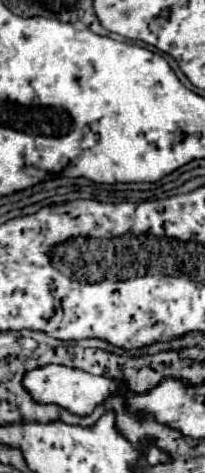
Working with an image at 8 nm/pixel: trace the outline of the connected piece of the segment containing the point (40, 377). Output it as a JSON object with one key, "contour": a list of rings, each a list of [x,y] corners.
{"contour":[[[47,365],[35,371],[29,371],[23,379],[23,385],[31,391],[33,399],[39,399],[39,403],[59,403],[63,409],[77,413],[77,415],[87,415],[95,409],[95,405],[103,403],[115,387],[107,383],[107,379],[99,379],[97,375],[87,375],[85,371],[71,371],[69,367],[59,367],[59,365]]]}

